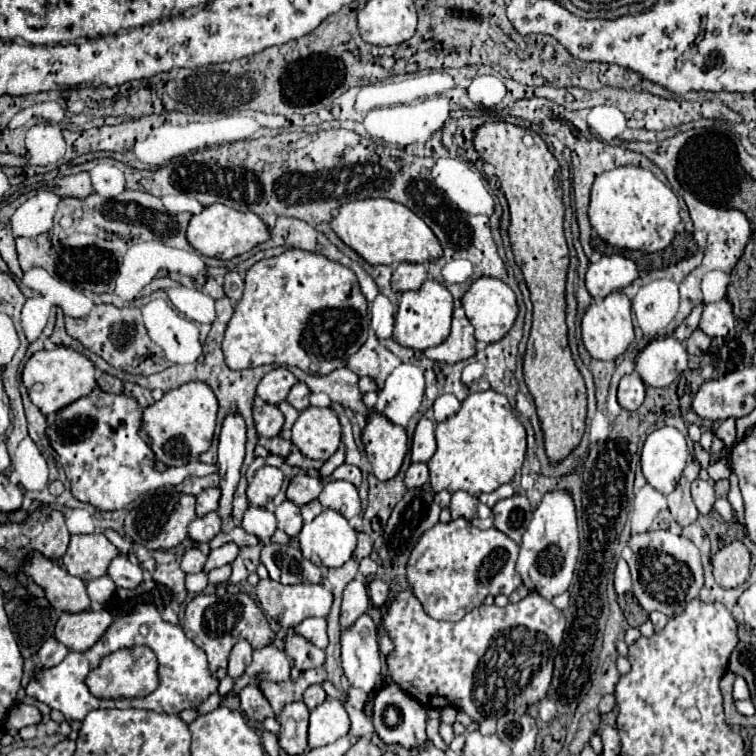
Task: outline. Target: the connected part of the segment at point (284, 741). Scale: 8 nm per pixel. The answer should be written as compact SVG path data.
M290 702L278 716L280 748L286 754L304 754L308 750L308 706Z

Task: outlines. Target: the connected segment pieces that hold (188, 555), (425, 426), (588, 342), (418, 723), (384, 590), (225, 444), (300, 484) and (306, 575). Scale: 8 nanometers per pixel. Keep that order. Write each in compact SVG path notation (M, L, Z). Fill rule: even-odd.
M190 548L184 552L182 556L182 570L188 574L188 572L202 572L204 568L204 562L206 562L206 556L198 550L198 548Z
M426 416L420 418L414 440L412 440L412 462L428 462L436 452L436 440L434 440L434 422Z
M612 292L600 302L592 302L582 316L582 342L592 358L596 360L614 360L626 352L628 344L634 340L632 316L630 316L630 298L624 292Z
M396 682L386 684L374 698L374 728L386 744L402 744L404 748L416 748L426 740L426 708L404 692Z
M374 580L368 584L368 590L370 590L370 600L374 604L380 604L380 602L390 602L390 586L382 580Z
M234 412L224 418L220 436L218 436L218 466L220 466L220 514L230 518L232 512L232 494L240 480L240 468L244 460L244 444L246 444L246 424L244 418Z
M298 474L290 480L290 484L286 488L286 498L290 502L294 502L296 506L304 506L304 504L316 500L320 492L322 492L320 478L312 478L308 474Z
M264 542L260 560L266 566L270 578L280 584L298 584L304 580L322 582L318 566L308 562L298 548Z

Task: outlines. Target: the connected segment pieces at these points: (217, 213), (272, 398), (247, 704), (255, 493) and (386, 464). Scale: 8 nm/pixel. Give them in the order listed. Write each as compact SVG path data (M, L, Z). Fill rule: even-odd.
M212 204L212 206L204 208L200 214L192 216L192 220L188 224L186 238L188 238L190 246L196 248L200 254L210 256L210 258L230 260L230 258L240 256L240 254L252 250L254 246L266 242L270 238L270 230L252 212L240 212L240 210L228 208L224 204Z
M274 368L258 384L258 396L268 404L280 404L286 400L290 388L296 384L296 376L288 368Z
M250 684L250 686L242 688L238 696L240 696L240 706L242 706L242 710L246 712L248 718L264 720L268 716L274 716L272 706L266 700L266 696L262 694L262 690L260 690L258 684Z
M262 466L260 470L256 470L252 482L248 484L248 502L254 506L264 506L268 504L282 488L284 476L278 468L272 466Z
M372 412L368 426L362 432L362 442L366 458L372 466L372 474L382 482L392 480L400 472L408 452L406 430L388 422L388 418L382 414Z

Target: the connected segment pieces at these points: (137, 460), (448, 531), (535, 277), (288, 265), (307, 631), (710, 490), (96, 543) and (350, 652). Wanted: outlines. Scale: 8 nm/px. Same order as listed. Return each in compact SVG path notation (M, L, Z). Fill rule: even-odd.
M94 388L88 396L78 398L54 414L54 422L48 424L46 436L72 484L72 494L80 502L88 502L98 510L120 510L148 490L174 486L190 476L190 468L186 466L168 468L166 472L154 470L156 458L138 436L140 414L142 408L134 398L126 394L108 394L100 388Z
M458 518L448 524L438 522L420 536L418 544L410 552L406 578L428 616L434 620L456 622L480 606L486 596L508 596L522 584L520 574L514 570L516 556L518 544L506 534L500 534L500 530L480 530L466 518Z
M484 122L474 130L474 148L480 154L480 158L488 164L492 164L496 170L496 178L500 182L500 188L508 200L510 208L510 226L508 236L514 252L514 260L520 266L526 286L530 290L530 300L534 304L534 320L530 338L526 344L526 356L524 356L524 382L534 396L536 412L544 430L544 444L546 454L550 462L558 462L566 458L576 444L580 442L584 434L584 420L586 420L586 388L584 378L578 372L570 348L568 348L568 328L566 328L566 300L564 300L564 284L566 284L566 270L568 270L568 246L562 230L564 220L564 204L562 204L562 188L556 180L558 172L558 160L548 150L546 142L532 130L508 124L508 122Z
M286 250L284 254L280 256L272 256L272 258L264 258L264 260L258 260L248 272L246 272L246 278L244 278L244 294L240 298L240 302L234 306L234 314L226 326L226 332L224 332L224 340L222 340L222 352L224 352L224 358L226 358L226 366L230 370L244 370L244 368L254 368L254 366L262 366L262 364L286 364L286 366L296 366L308 374L330 374L332 370L336 368L342 368L346 366L346 360L360 350L360 346L366 342L368 338L368 300L364 298L362 290L360 290L360 284L356 282L356 274L346 268L344 264L340 262L334 262L334 260L328 260L320 254L308 254L306 250Z
M306 618L296 628L296 634L308 638L314 646L326 648L328 636L326 636L326 618Z
M696 478L692 482L692 498L700 514L708 514L716 502L716 492L714 492L714 480L700 480Z
M80 534L70 538L70 546L62 556L62 564L72 576L88 582L104 576L108 562L118 554L118 548L104 534Z
M362 614L350 628L342 630L342 668L348 682L364 692L372 692L381 679L381 653L374 622Z

